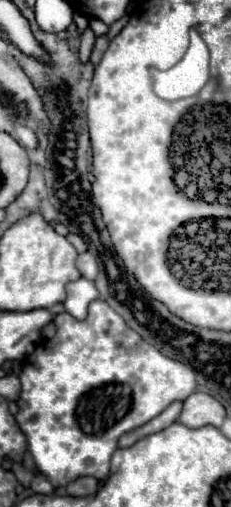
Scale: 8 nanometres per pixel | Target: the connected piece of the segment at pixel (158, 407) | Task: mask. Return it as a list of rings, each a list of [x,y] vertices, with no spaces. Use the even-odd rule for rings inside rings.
[[[102,300],[90,304],[88,318],[84,320],[76,320],[68,312],[62,312],[54,318],[54,324],[56,336],[38,344],[26,358],[26,366],[20,374],[22,392],[18,398],[20,412],[16,414],[16,422],[28,438],[28,450],[38,472],[50,478],[54,486],[64,486],[78,476],[104,480],[110,472],[110,458],[118,448],[120,436],[144,426],[174,400],[186,400],[196,386],[194,370],[160,354],[154,346],[148,346],[140,334],[128,328],[124,318]]]

